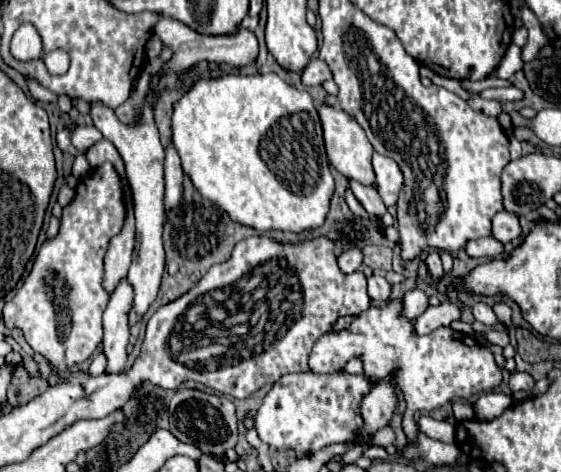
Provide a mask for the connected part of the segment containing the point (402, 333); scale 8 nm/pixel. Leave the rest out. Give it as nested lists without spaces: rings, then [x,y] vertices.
[[[391,299],[385,305],[373,305],[363,311],[349,329],[339,335],[325,333],[313,347],[309,367],[313,373],[333,373],[349,359],[359,357],[367,379],[385,379],[395,371],[391,385],[403,391],[407,413],[433,411],[449,401],[469,399],[471,395],[493,391],[501,385],[503,375],[493,353],[481,347],[471,335],[439,327],[429,335],[415,333],[415,321],[403,317],[403,299]]]

